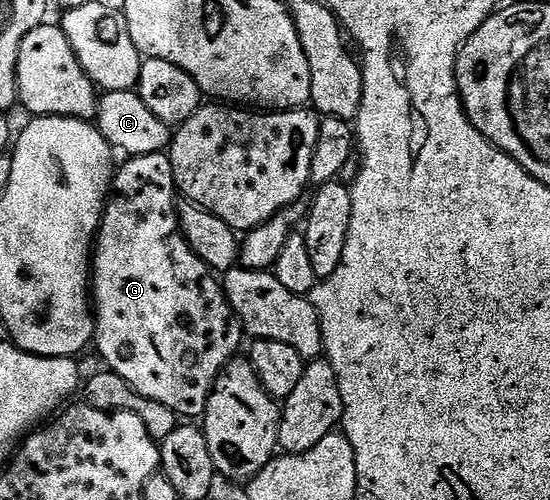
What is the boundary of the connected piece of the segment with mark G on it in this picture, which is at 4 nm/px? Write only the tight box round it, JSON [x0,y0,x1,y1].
[92,151,244,421]

